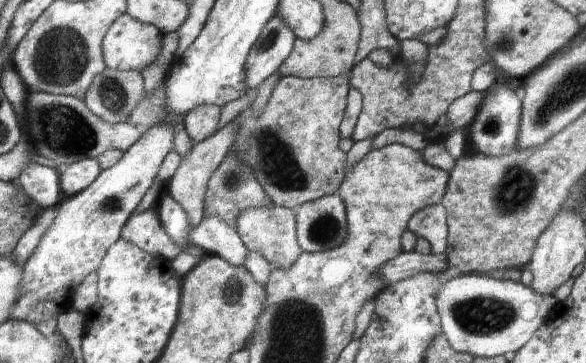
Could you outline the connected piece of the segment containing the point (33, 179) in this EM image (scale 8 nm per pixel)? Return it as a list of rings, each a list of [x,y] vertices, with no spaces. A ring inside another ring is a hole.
[[[30,162],[20,176],[24,192],[44,209],[55,208],[64,196],[60,188],[59,169],[47,165]]]

